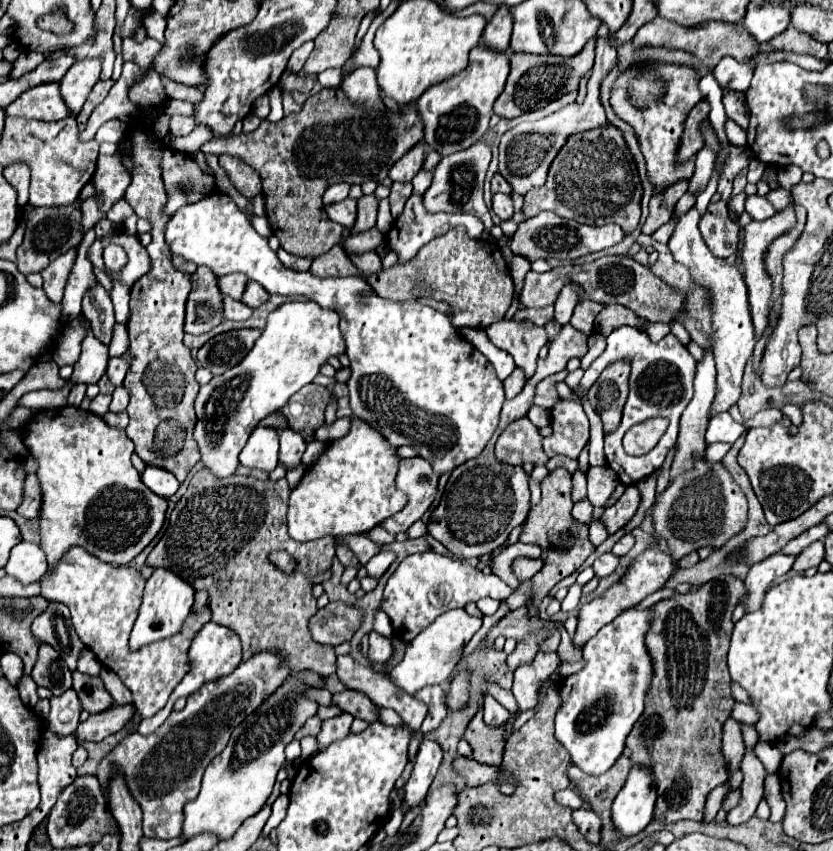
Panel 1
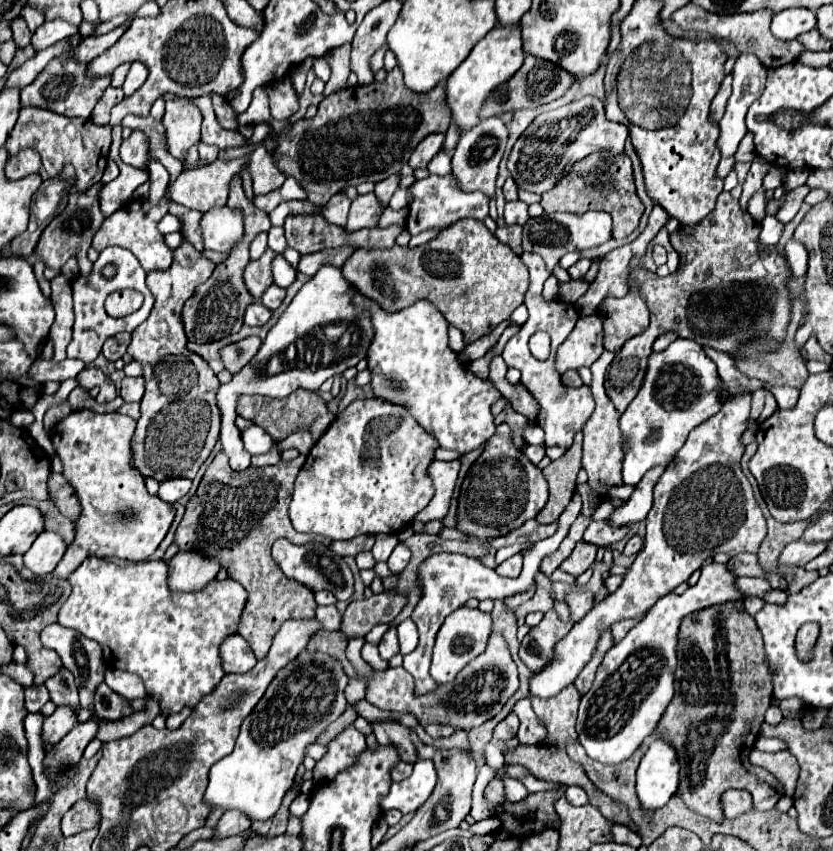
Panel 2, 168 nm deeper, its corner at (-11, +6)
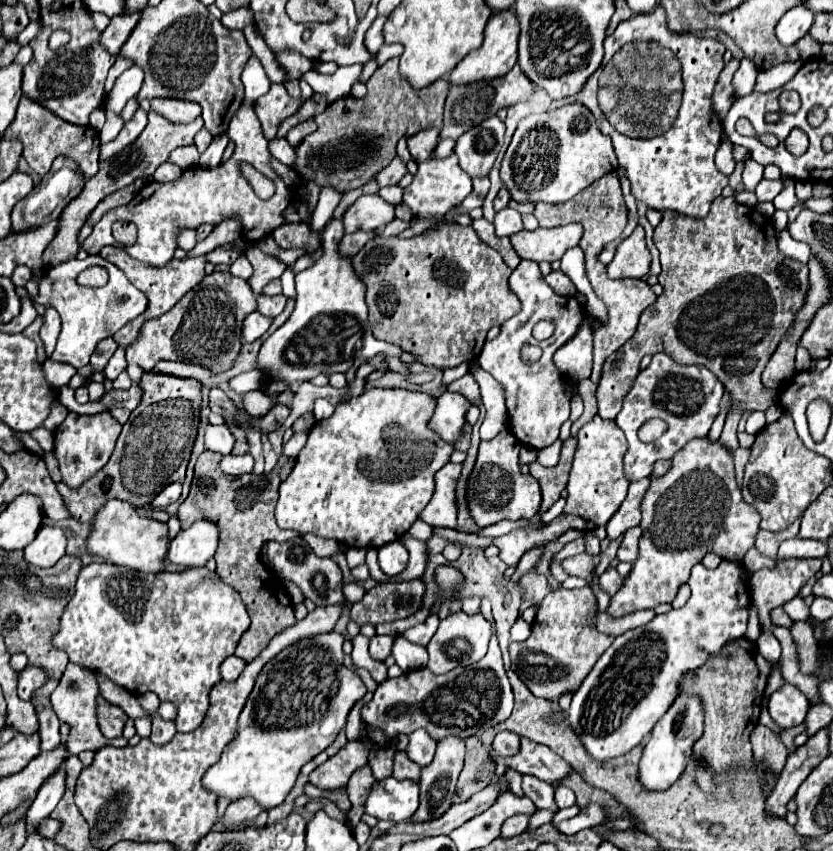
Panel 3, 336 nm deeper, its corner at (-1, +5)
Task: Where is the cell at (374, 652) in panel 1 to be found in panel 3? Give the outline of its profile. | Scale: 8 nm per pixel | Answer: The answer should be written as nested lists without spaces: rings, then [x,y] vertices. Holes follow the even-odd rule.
[[[373,636],[369,654],[375,660],[385,660],[391,654],[391,646],[393,646],[393,636]]]

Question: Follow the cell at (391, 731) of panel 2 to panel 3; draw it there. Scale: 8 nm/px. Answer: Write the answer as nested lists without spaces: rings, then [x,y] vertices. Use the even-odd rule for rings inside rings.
[[[395,752],[395,768],[393,768],[393,776],[397,780],[403,780],[403,778],[411,778],[411,780],[419,780],[419,770],[417,764],[413,760],[407,758],[405,752]]]

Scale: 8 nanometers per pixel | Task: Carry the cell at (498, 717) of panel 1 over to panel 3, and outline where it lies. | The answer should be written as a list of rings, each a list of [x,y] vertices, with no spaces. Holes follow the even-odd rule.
[[[501,730],[495,734],[493,740],[493,754],[495,756],[511,756],[519,748],[519,736],[511,730]]]

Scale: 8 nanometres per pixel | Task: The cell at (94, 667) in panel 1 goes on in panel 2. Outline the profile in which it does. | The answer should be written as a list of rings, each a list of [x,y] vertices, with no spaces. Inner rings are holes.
[[[107,669],[105,683],[115,693],[119,693],[123,699],[127,699],[127,701],[135,701],[135,699],[145,699],[147,697],[143,681],[137,679],[137,675],[131,675],[131,673],[113,673],[111,669]]]

